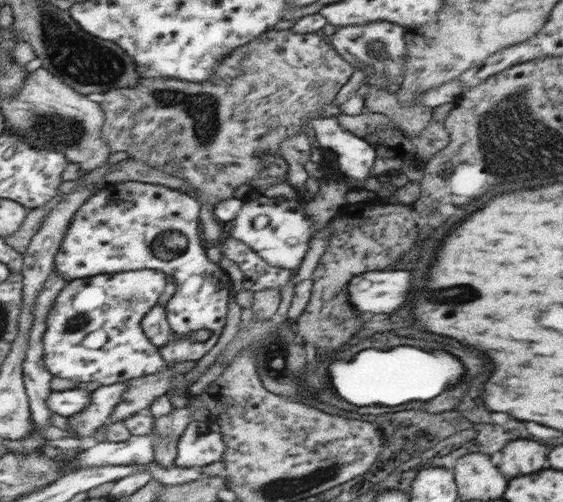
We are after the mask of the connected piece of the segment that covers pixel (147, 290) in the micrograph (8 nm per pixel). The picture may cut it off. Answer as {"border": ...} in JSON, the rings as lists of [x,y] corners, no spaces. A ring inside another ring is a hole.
{"border":[[[136,270],[69,282],[48,315],[48,332],[44,338],[48,368],[55,376],[79,382],[98,382],[100,386],[160,373],[166,365],[169,374],[176,371],[184,375],[192,370],[198,360],[168,364],[159,352],[160,348],[150,341],[144,328],[140,328],[140,320],[153,310],[166,288],[165,275],[161,271]],[[100,328],[107,336],[107,342],[101,349],[84,346],[84,340]]]}

